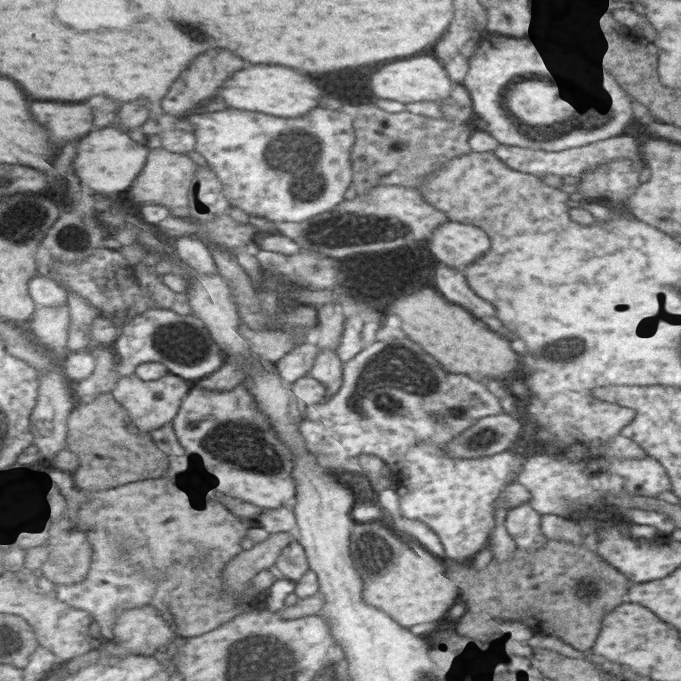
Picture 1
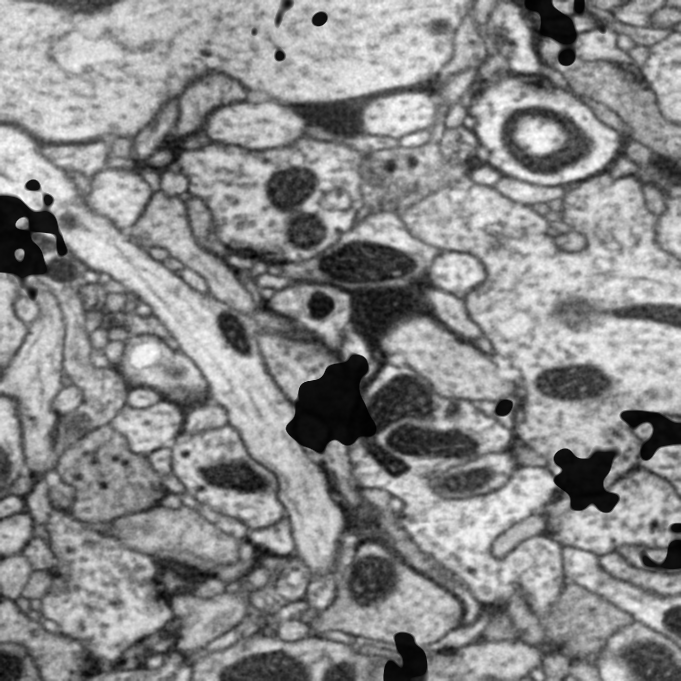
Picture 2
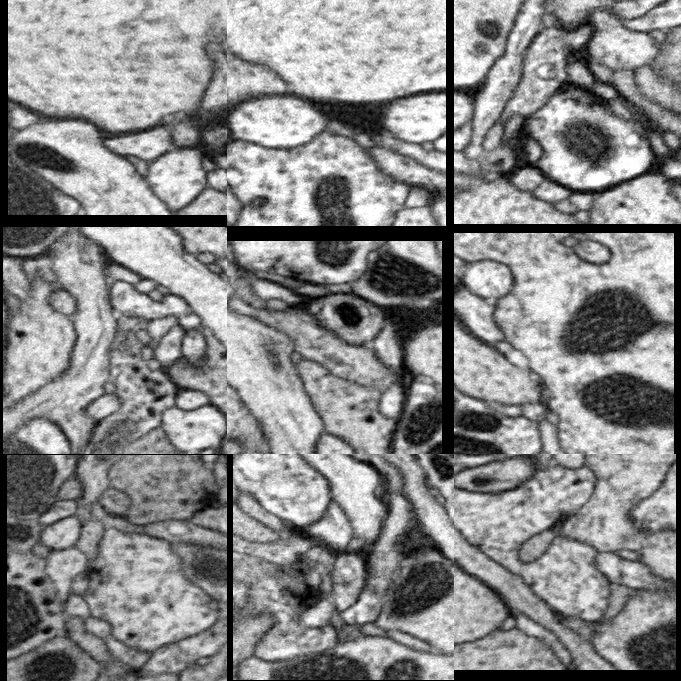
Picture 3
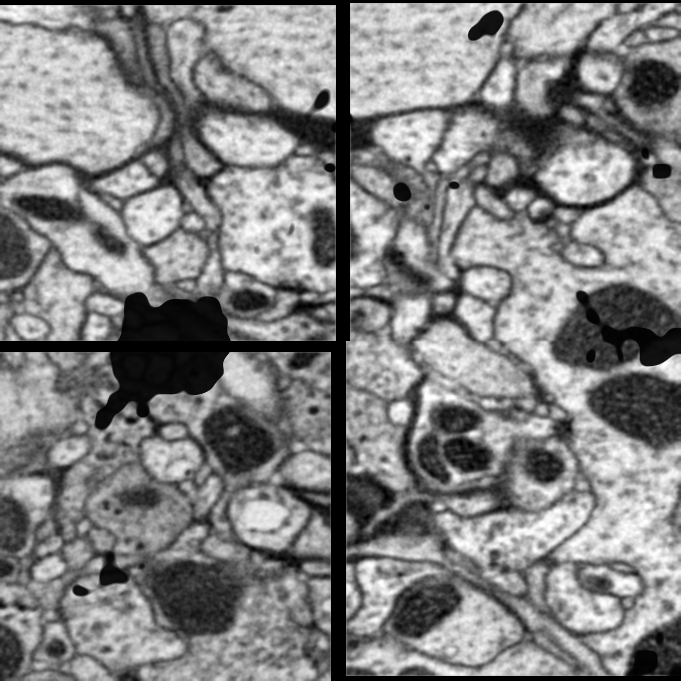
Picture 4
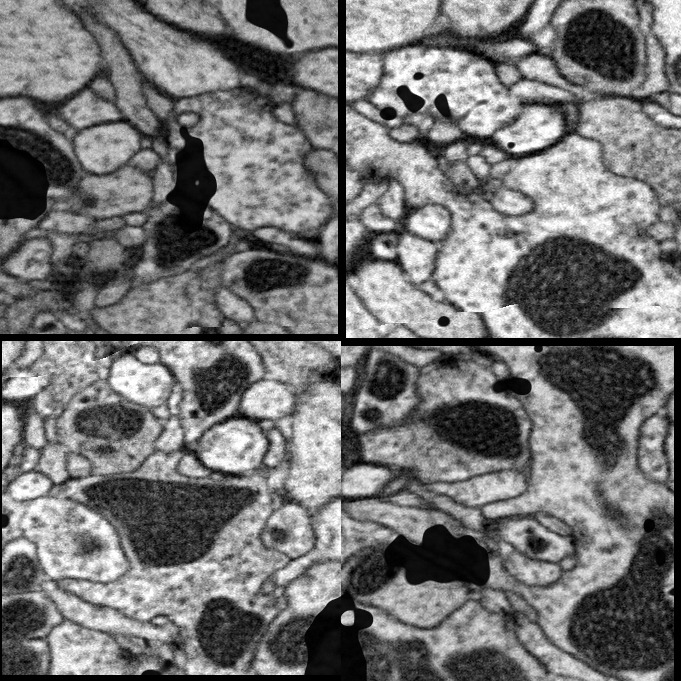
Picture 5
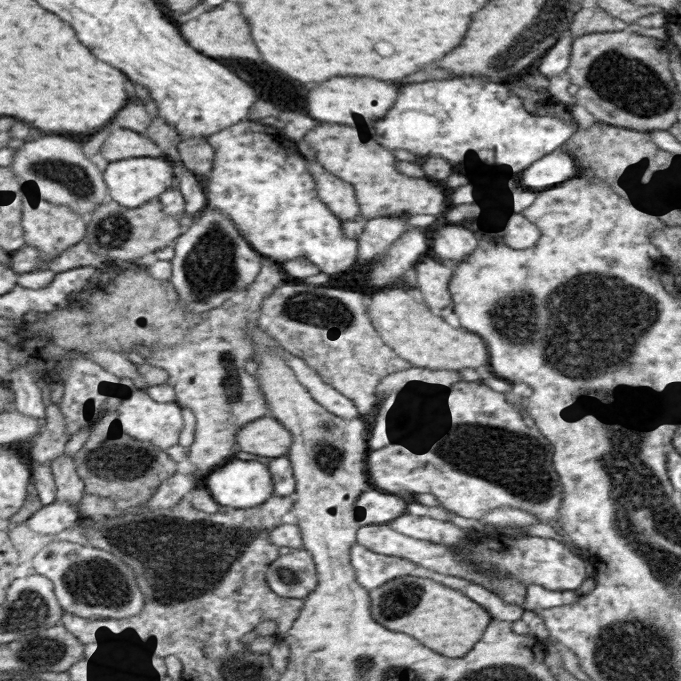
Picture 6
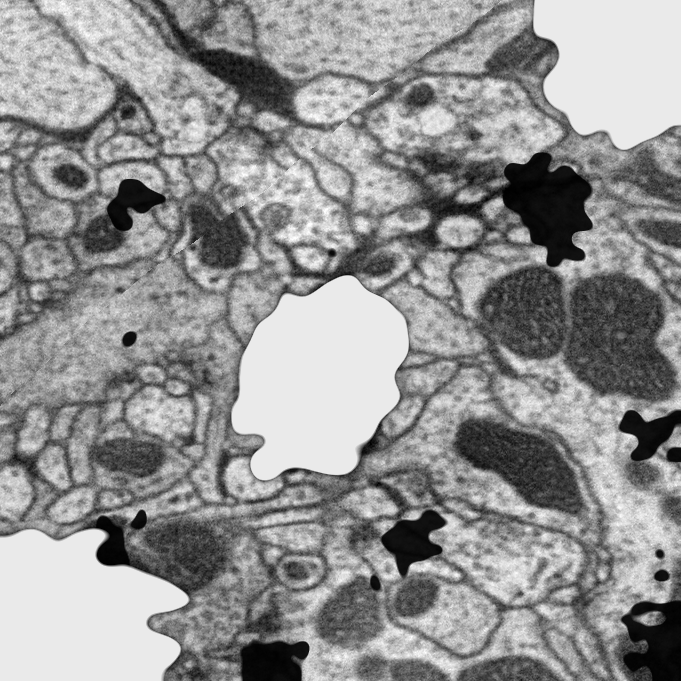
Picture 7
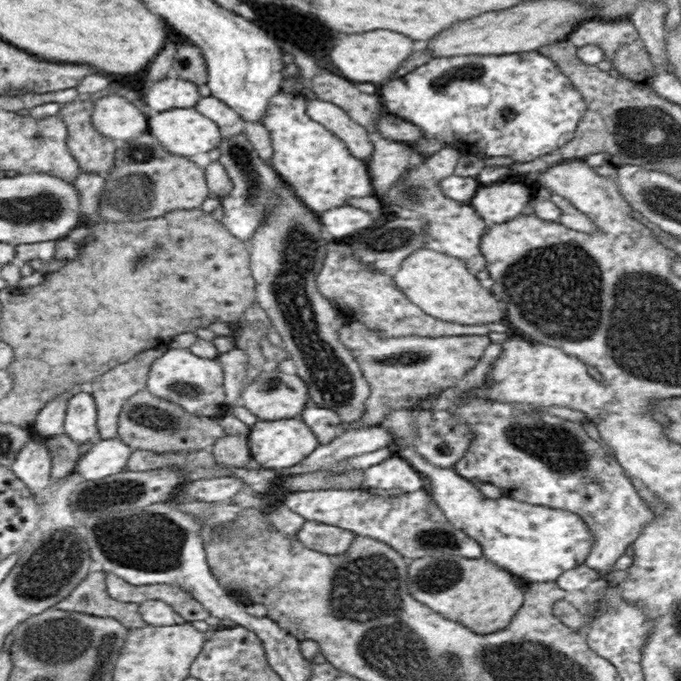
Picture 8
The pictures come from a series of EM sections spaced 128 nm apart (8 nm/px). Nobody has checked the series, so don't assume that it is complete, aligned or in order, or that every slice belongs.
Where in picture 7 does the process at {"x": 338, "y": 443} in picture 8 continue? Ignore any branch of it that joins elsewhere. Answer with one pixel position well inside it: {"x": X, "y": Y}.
{"x": 470, "y": 447}

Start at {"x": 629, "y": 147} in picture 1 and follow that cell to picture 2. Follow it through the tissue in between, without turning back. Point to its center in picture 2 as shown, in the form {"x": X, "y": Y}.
{"x": 516, "y": 191}

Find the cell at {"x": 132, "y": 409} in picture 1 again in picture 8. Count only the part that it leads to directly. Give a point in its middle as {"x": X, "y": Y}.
{"x": 183, "y": 366}

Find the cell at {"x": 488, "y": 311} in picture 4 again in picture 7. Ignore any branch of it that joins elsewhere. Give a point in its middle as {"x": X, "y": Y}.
{"x": 436, "y": 266}

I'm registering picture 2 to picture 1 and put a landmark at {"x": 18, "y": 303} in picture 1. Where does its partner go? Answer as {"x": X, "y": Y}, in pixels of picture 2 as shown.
{"x": 6, "y": 335}

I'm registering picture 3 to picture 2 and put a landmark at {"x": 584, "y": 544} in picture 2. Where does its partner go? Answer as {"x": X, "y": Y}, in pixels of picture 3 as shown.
{"x": 620, "y": 539}

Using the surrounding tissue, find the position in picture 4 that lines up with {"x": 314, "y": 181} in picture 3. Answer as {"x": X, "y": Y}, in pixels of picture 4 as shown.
{"x": 300, "y": 205}

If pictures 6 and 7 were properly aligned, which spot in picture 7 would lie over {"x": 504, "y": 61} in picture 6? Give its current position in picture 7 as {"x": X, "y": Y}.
{"x": 511, "y": 55}

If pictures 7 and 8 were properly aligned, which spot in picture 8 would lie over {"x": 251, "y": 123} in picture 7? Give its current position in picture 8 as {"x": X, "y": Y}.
{"x": 300, "y": 80}

